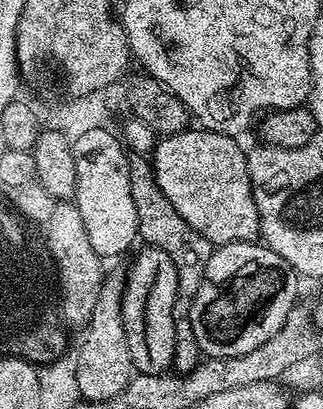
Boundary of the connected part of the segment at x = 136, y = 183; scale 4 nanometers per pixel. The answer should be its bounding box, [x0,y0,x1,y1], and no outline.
[128,155,214,374]

